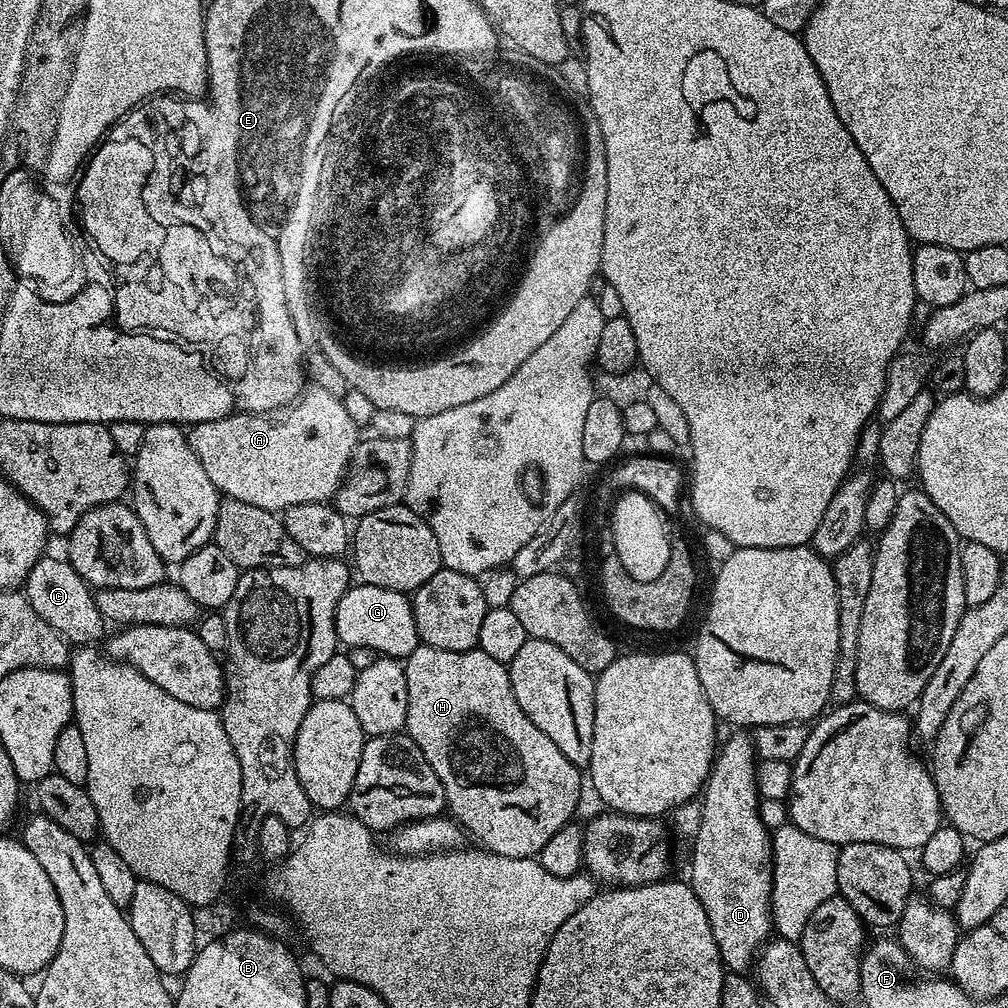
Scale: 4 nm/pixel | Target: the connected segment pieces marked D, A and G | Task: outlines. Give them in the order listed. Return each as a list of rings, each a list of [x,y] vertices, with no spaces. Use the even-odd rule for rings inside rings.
[[[736,730],[728,741],[721,743],[712,761],[712,770],[702,789],[700,825],[692,844],[692,877],[690,883],[718,942],[718,954],[729,972],[749,971],[750,965],[769,939],[772,926],[772,837],[760,817],[760,792],[756,788],[758,757],[751,735]]]
[[[315,386],[305,387],[304,391],[285,407],[270,412],[240,410],[214,422],[191,425],[186,435],[194,454],[198,454],[198,462],[202,462],[217,492],[229,500],[246,502],[250,506],[258,506],[262,510],[277,514],[282,514],[290,506],[331,501],[348,471],[352,453],[358,447],[358,429],[350,419],[350,414],[346,414],[343,399],[330,394],[330,390]]]
[[[357,583],[349,587],[336,607],[336,638],[349,649],[368,648],[388,658],[407,658],[418,645],[412,601],[405,593]]]

